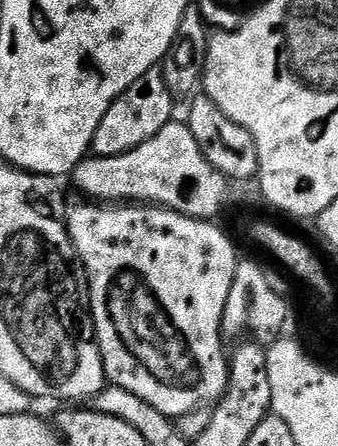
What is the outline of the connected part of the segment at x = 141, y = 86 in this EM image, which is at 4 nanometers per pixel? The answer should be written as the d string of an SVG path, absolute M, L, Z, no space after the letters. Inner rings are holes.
M154 69L143 73L139 81L130 85L124 93L107 109L103 121L99 121L99 129L95 129L95 137L91 148L93 155L115 157L135 149L135 145L143 145L143 141L151 141L163 125L174 122L173 106L175 100L171 89L167 89L167 81Z

